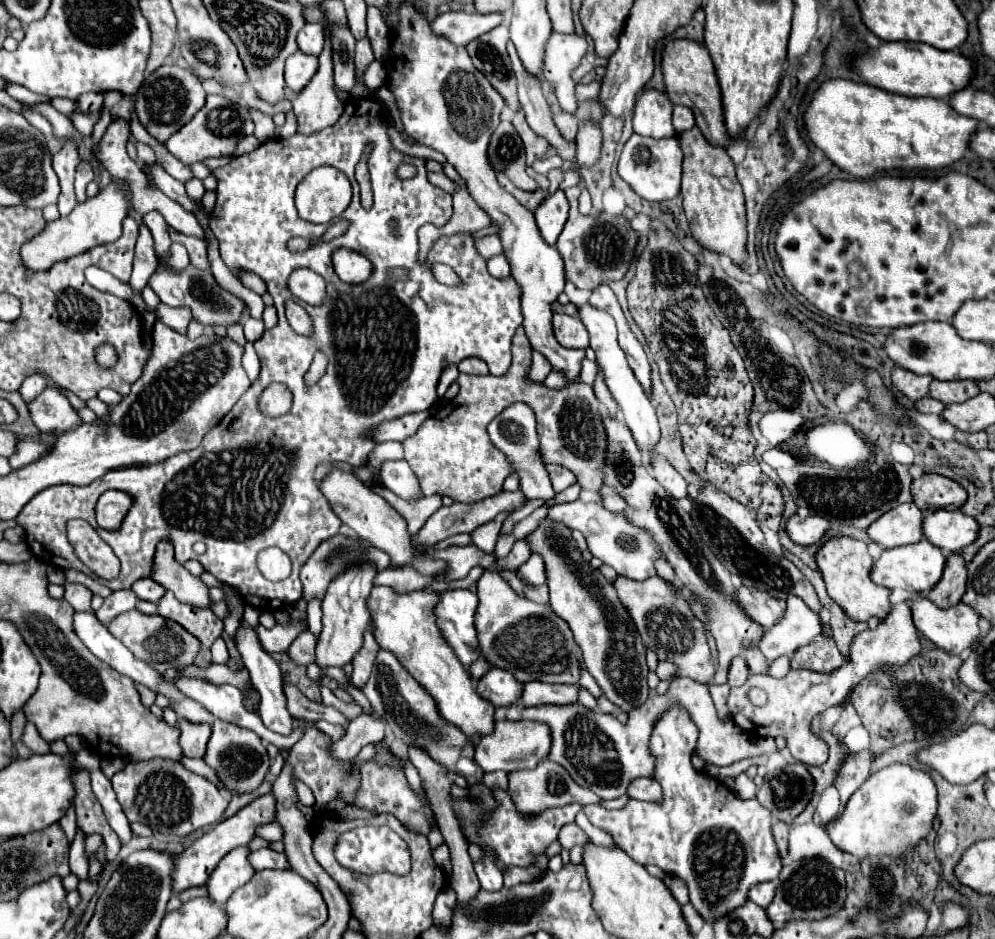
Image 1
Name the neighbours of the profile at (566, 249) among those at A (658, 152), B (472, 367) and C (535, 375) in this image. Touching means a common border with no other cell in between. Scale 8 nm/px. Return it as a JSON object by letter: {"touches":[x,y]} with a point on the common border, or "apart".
{"A":"apart","B":"apart","C":"apart"}

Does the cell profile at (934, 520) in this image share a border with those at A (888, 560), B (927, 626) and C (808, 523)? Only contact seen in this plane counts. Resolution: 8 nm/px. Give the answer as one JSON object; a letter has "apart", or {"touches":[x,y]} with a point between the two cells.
{"A":{"touches":[935,545]},"B":"apart","C":"apart"}

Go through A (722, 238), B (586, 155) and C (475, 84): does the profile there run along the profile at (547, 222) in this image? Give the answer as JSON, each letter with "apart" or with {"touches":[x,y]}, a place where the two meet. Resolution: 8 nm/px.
{"A":"apart","B":"apart","C":{"touches":[539,231]}}

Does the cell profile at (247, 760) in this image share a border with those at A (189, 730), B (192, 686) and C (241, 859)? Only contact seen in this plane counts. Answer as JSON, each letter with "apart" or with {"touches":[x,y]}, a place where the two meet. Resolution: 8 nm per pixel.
{"A":{"touches":[207,741]},"B":{"touches":[245,728]},"C":"apart"}

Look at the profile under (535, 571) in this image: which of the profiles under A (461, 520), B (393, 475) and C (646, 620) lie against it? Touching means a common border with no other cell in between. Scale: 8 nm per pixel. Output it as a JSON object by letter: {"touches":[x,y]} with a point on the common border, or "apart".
{"A":"apart","B":"apart","C":"apart"}

